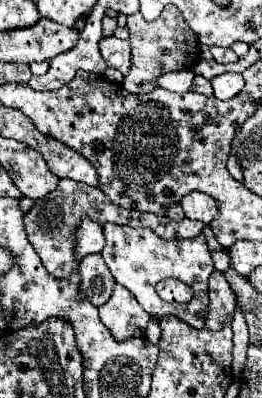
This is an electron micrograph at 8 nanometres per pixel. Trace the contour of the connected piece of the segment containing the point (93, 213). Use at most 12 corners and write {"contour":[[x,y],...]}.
{"contour":[[61,179],[25,213],[31,245],[47,271],[77,267],[75,225],[145,225],[161,237],[211,227],[119,209],[97,187]]}

